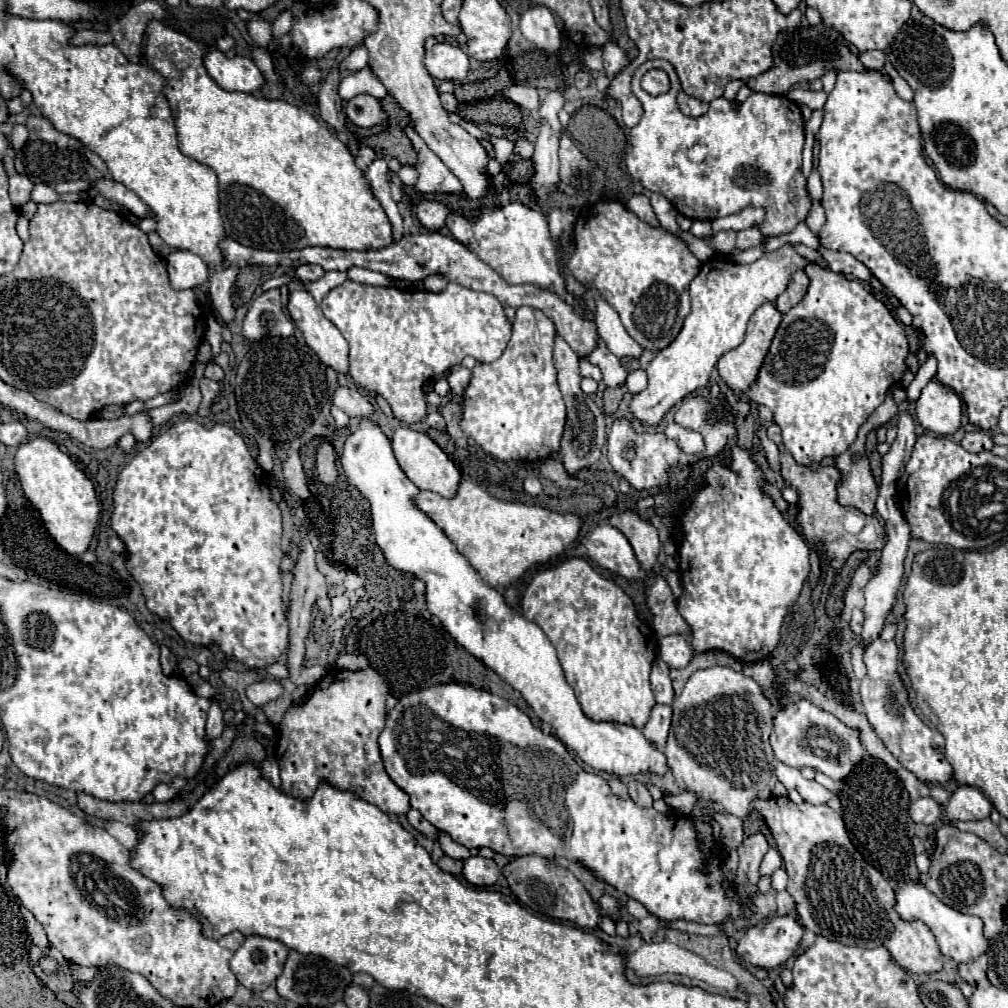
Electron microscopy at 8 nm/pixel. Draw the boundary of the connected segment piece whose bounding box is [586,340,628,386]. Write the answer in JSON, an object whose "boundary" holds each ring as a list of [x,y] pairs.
{"boundary":[[[602,340],[598,342],[598,348],[596,348],[590,356],[586,356],[586,358],[602,370],[606,386],[622,386],[622,384],[626,382],[628,370],[620,364],[620,358],[616,358],[616,356],[606,348],[606,344],[604,344]]]}

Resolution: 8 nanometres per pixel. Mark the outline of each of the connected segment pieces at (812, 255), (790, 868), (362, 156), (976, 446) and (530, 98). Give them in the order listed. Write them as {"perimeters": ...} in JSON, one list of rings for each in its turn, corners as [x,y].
{"perimeters":[[[[792,244],[792,248],[802,256],[802,258],[806,258],[806,260],[814,260],[814,262],[818,262],[820,266],[824,266],[826,268],[826,260],[820,256],[820,252],[818,250],[814,250],[814,248],[808,248],[808,246],[804,246],[804,244]]],[[[786,796],[754,798],[752,810],[766,822],[788,872],[788,892],[796,900],[800,924],[842,944],[886,946],[908,972],[940,972],[942,952],[922,922],[906,922],[894,910],[894,888],[850,844],[842,816],[826,804],[794,804]]],[[[362,146],[362,148],[360,148],[360,154],[358,154],[358,158],[356,158],[358,168],[360,168],[360,170],[366,170],[374,160],[376,160],[376,152],[374,152],[372,148],[368,148],[368,146]]],[[[970,432],[970,434],[964,434],[960,446],[968,452],[984,452],[984,450],[990,450],[994,446],[994,442],[984,432]]],[[[514,84],[506,90],[508,100],[512,100],[514,104],[518,104],[520,108],[528,110],[528,112],[536,112],[540,106],[540,96],[538,90],[534,86],[524,86],[524,84]]]]}

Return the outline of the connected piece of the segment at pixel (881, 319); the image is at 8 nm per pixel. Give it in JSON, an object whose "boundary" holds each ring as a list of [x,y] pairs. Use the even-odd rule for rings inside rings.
{"boundary":[[[808,264],[804,272],[810,278],[808,292],[800,304],[784,314],[758,380],[748,394],[752,402],[772,410],[774,422],[782,430],[782,442],[794,460],[810,466],[826,456],[838,456],[848,450],[856,440],[858,428],[884,402],[888,388],[902,380],[907,370],[908,338],[903,324],[895,319],[900,302],[885,290],[868,291],[858,280],[824,270],[818,264]]]}

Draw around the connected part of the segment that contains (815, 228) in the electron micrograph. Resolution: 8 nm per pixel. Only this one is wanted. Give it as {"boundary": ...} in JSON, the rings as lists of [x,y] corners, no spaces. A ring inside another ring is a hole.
{"boundary":[[[814,200],[814,204],[812,204],[812,210],[810,210],[810,216],[808,216],[806,224],[808,224],[808,228],[810,228],[814,234],[820,234],[820,228],[822,228],[822,224],[824,224],[824,222],[826,222],[824,210],[822,210],[820,202],[816,202],[816,200]]]}

